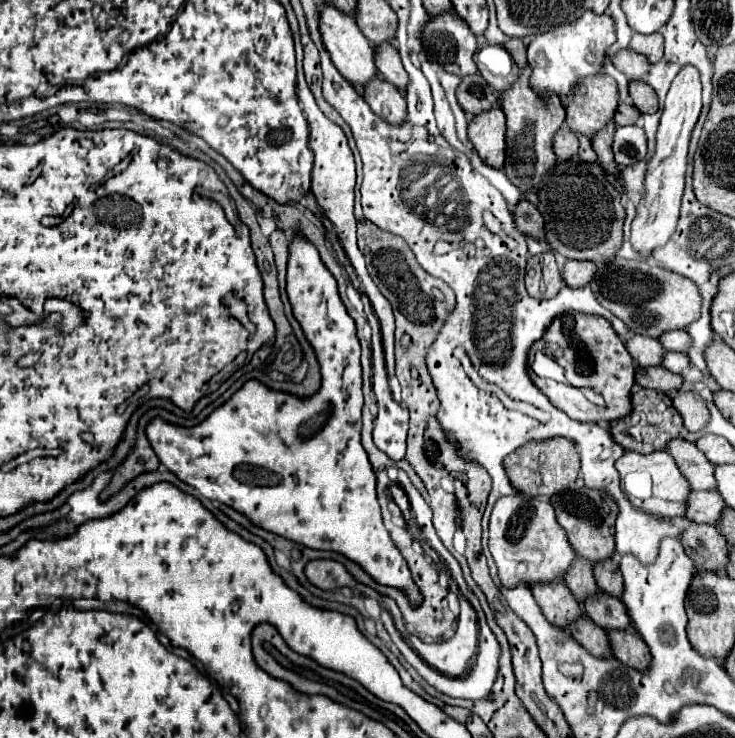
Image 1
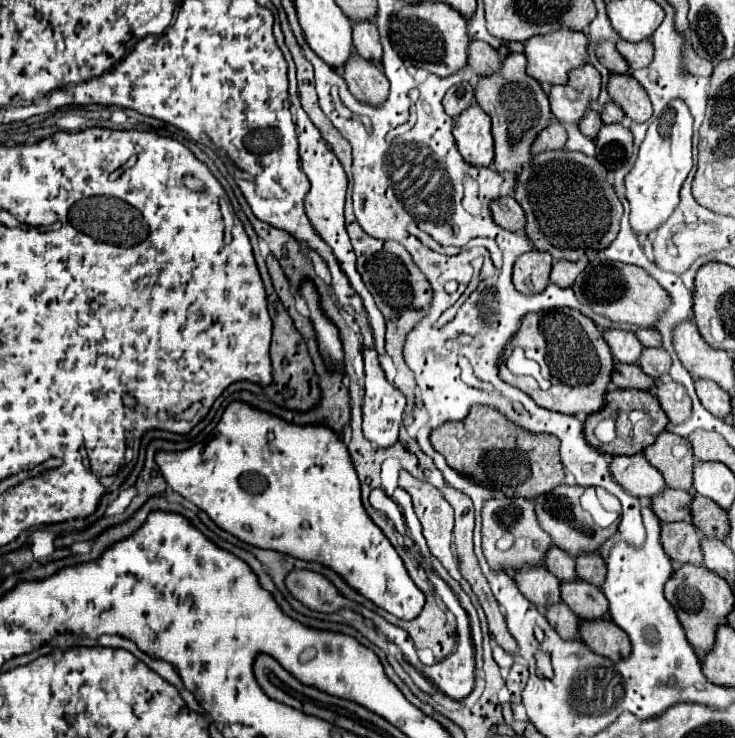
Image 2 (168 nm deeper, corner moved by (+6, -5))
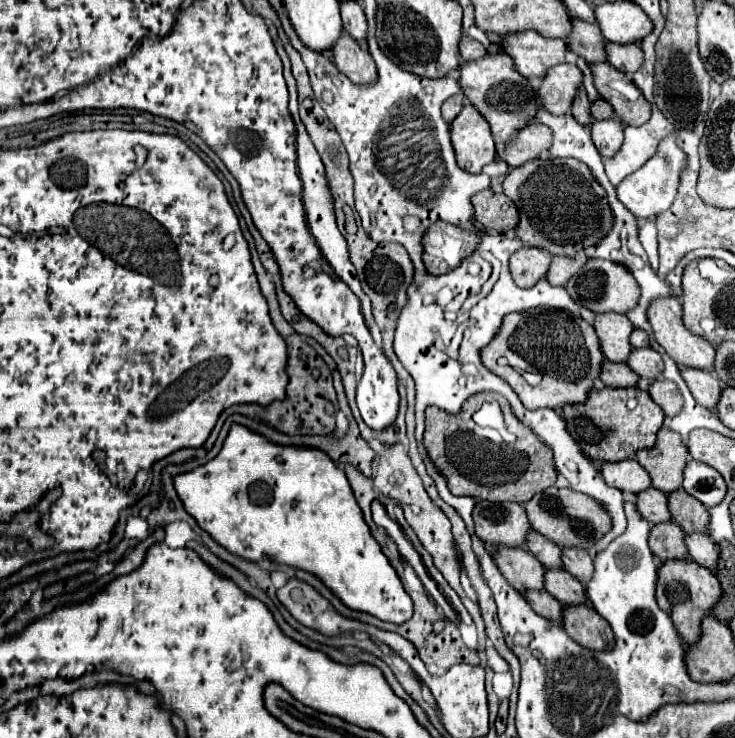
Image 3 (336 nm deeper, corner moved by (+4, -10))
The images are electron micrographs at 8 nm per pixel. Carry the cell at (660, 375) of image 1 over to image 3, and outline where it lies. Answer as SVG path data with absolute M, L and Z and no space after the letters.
M604 361L600 379L608 387L636 387L638 385L638 375L626 365L626 363L612 363Z

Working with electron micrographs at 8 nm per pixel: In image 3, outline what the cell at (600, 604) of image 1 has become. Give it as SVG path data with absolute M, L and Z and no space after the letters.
M564 569L546 571L546 591L554 595L562 605L588 605L586 589L576 581L576 577L568 575Z

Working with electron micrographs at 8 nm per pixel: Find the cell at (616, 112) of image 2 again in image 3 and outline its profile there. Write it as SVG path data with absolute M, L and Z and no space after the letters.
M598 99L596 103L592 103L592 117L594 117L596 121L602 121L602 119L610 119L610 117L614 117L612 105L608 105L604 99Z

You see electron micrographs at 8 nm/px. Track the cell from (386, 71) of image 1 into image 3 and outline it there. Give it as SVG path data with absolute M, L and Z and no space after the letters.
M348 1L348 3L340 3L342 9L342 21L344 21L344 31L348 35L352 35L362 47L366 47L366 35L368 35L368 23L366 23L366 15L360 7L358 1Z

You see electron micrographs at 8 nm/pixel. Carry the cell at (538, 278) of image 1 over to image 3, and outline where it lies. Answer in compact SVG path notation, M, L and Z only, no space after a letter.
M524 247L510 257L510 273L518 287L532 287L536 285L548 271L552 255L544 249Z

